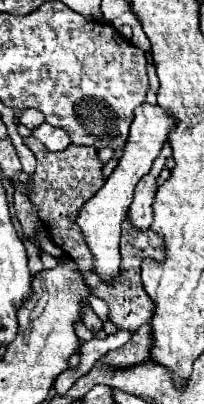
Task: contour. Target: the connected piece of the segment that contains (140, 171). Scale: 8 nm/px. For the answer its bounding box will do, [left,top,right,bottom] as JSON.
[78,103,176,281]

